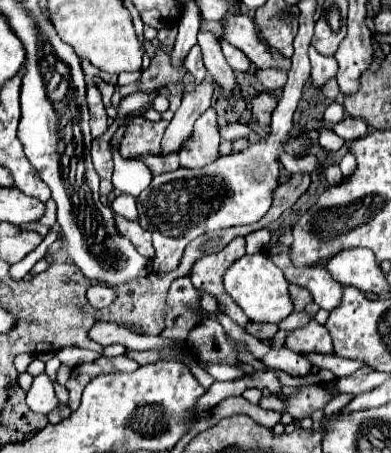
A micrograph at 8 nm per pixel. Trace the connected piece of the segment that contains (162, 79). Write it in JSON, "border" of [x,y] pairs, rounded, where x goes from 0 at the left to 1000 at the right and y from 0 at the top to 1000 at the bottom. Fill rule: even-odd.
{"border":[[[437,53],[427,62],[407,66],[402,84],[412,88],[412,102],[396,115],[396,124],[386,132],[386,146],[376,155],[366,155],[361,194],[355,199],[386,203],[386,199],[417,194],[422,185],[458,181],[478,163],[473,146],[442,146],[442,137],[437,137],[448,79],[453,79],[453,53]]]}

